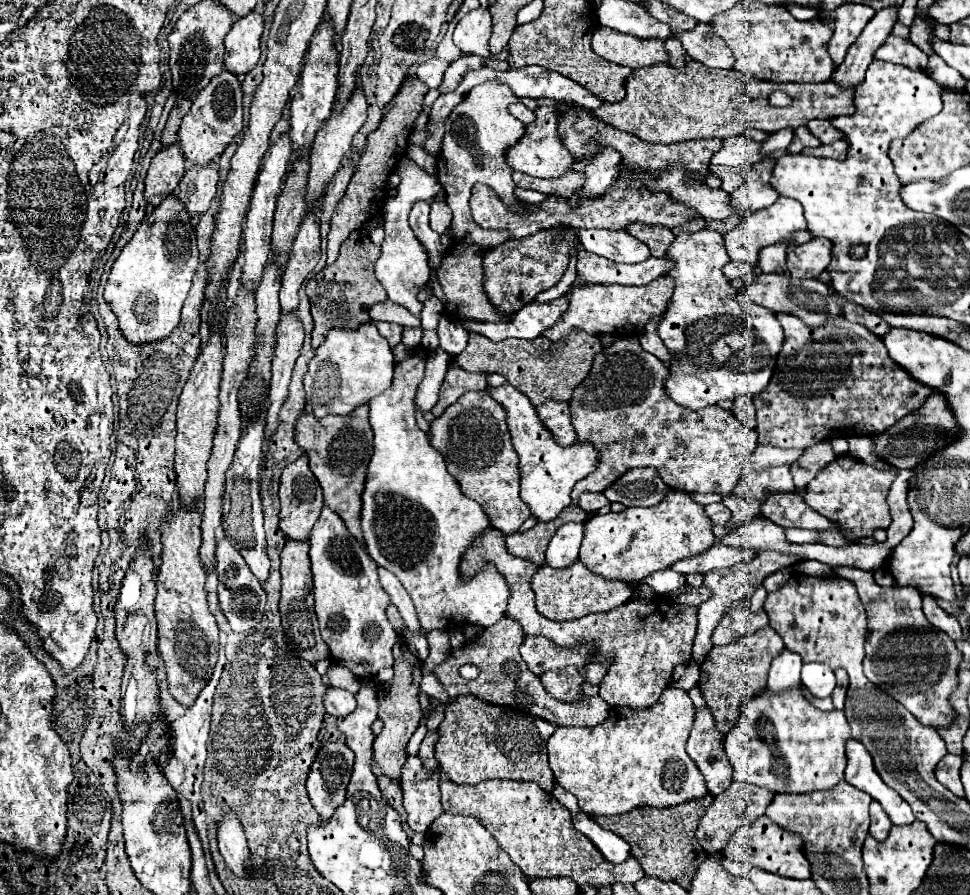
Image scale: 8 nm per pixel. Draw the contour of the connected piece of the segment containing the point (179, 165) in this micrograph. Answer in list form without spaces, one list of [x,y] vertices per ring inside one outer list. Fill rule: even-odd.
[[[172,144],[170,148],[162,148],[154,158],[146,174],[144,198],[150,208],[156,208],[166,196],[170,196],[180,184],[186,172],[184,156],[180,156],[180,146]]]

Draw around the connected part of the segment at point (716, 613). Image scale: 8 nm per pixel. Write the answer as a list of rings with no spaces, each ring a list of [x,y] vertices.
[[[758,552],[756,558],[752,562],[742,562],[742,564],[736,564],[736,566],[730,566],[730,568],[720,568],[720,570],[712,570],[704,576],[704,586],[712,590],[712,600],[708,600],[708,606],[700,606],[698,608],[698,632],[696,632],[696,642],[694,642],[694,650],[692,650],[692,656],[696,660],[702,660],[710,650],[712,650],[712,644],[710,644],[710,634],[712,630],[716,628],[718,622],[710,622],[710,620],[720,620],[724,610],[734,602],[734,600],[740,600],[744,596],[750,596],[754,592],[756,586],[760,586],[764,582],[764,578],[776,570],[784,570],[788,566],[794,566],[802,560],[802,556],[792,556],[792,554],[780,554],[778,556],[780,560],[772,560],[772,552]]]

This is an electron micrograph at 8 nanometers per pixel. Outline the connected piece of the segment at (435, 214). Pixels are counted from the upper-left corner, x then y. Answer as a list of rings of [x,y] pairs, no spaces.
[[[442,202],[430,204],[430,228],[432,230],[436,230],[438,234],[444,234],[450,220],[452,220],[452,212],[446,204],[442,204]]]

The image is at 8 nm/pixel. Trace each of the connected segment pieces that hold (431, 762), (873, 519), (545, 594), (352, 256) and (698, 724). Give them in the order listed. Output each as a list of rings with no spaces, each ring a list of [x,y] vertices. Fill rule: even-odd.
[[[438,730],[426,732],[426,736],[424,736],[422,744],[420,744],[420,750],[418,750],[418,756],[422,758],[422,762],[424,762],[424,766],[426,766],[428,770],[436,770],[436,768],[438,768],[438,762],[436,762],[436,758],[434,758],[434,746],[436,746],[436,740],[438,740],[438,738],[440,738],[440,736],[438,736]]]
[[[838,456],[834,462],[824,466],[816,478],[806,486],[804,502],[812,506],[824,518],[832,520],[844,530],[848,542],[858,542],[860,538],[872,536],[878,528],[890,526],[890,512],[886,504],[888,490],[896,478],[896,472],[880,472],[874,466],[854,460],[852,456]]]
[[[580,562],[572,564],[572,568],[566,568],[566,570],[540,566],[530,580],[530,588],[536,596],[536,610],[544,618],[554,620],[554,622],[576,620],[576,618],[584,618],[596,612],[608,612],[616,604],[624,604],[626,594],[632,594],[632,588],[628,588],[626,582],[604,580],[600,576],[592,576],[592,572],[588,572],[588,568],[584,568],[584,564]]]
[[[364,228],[354,230],[340,246],[340,256],[334,264],[318,272],[306,284],[306,296],[310,300],[310,310],[314,318],[312,348],[316,348],[328,330],[332,328],[358,328],[368,320],[368,308],[380,300],[386,300],[386,292],[374,276],[374,264],[380,256],[380,248],[370,240]]]
[[[708,708],[698,710],[694,726],[690,730],[686,752],[702,772],[706,780],[706,790],[712,796],[718,796],[720,792],[724,792],[732,782],[732,766],[720,742],[722,742],[722,736],[716,732],[714,720]]]

